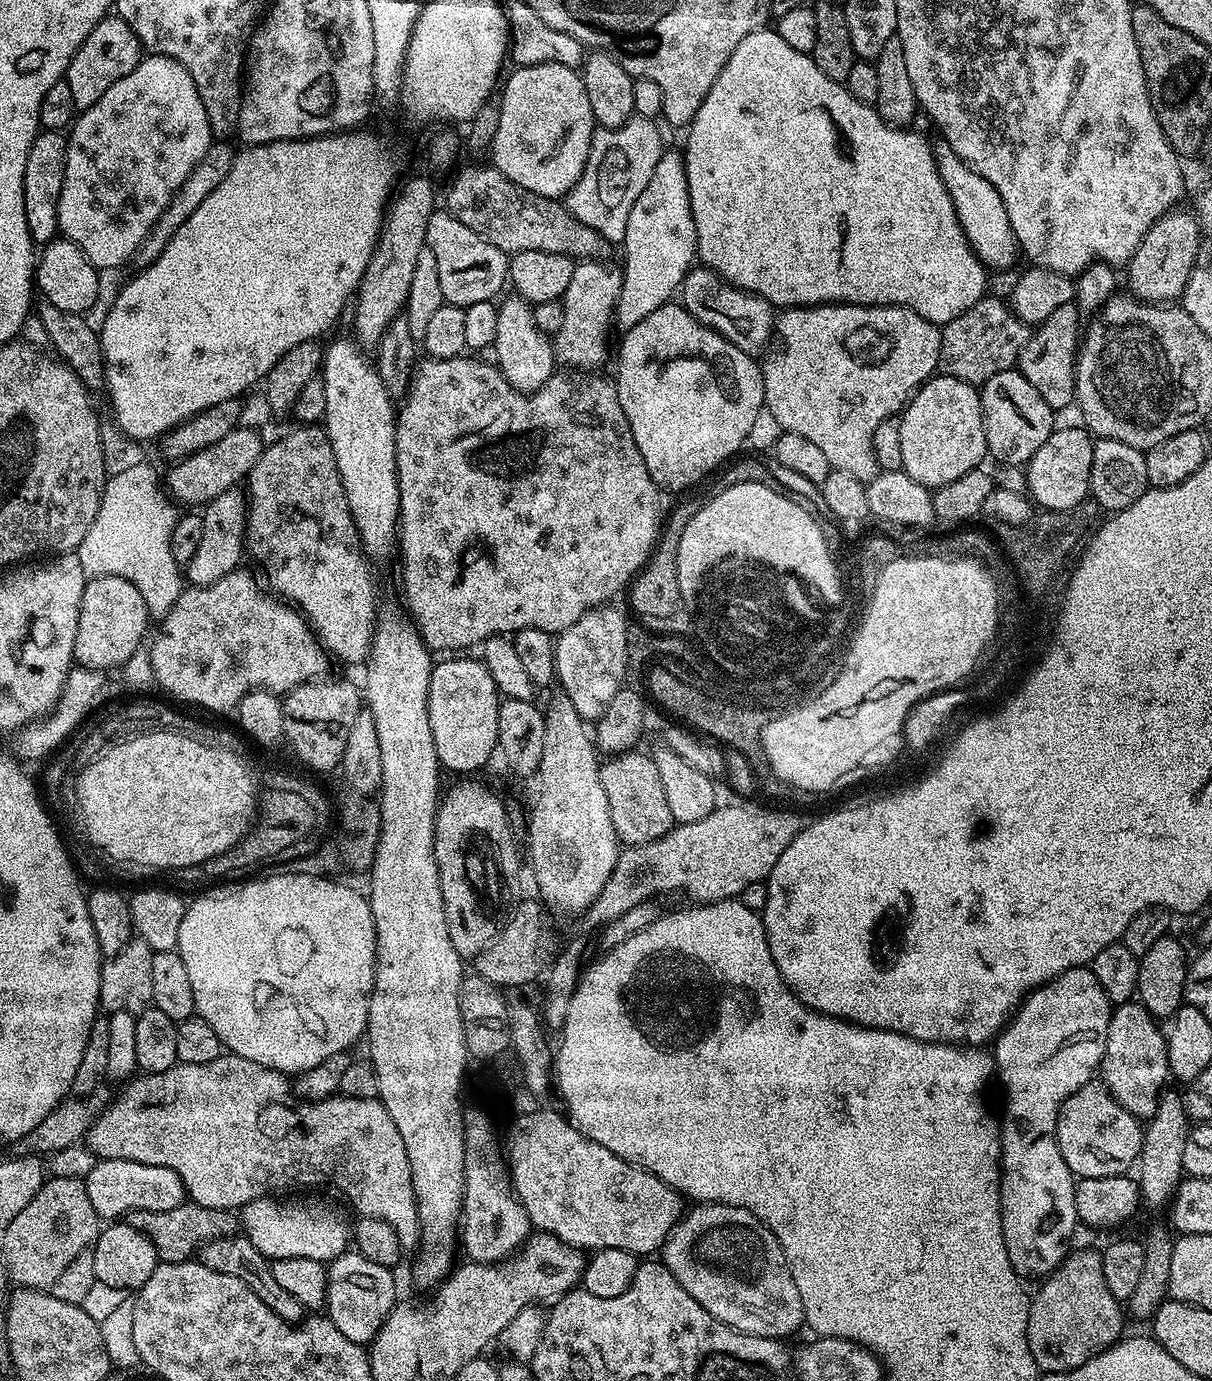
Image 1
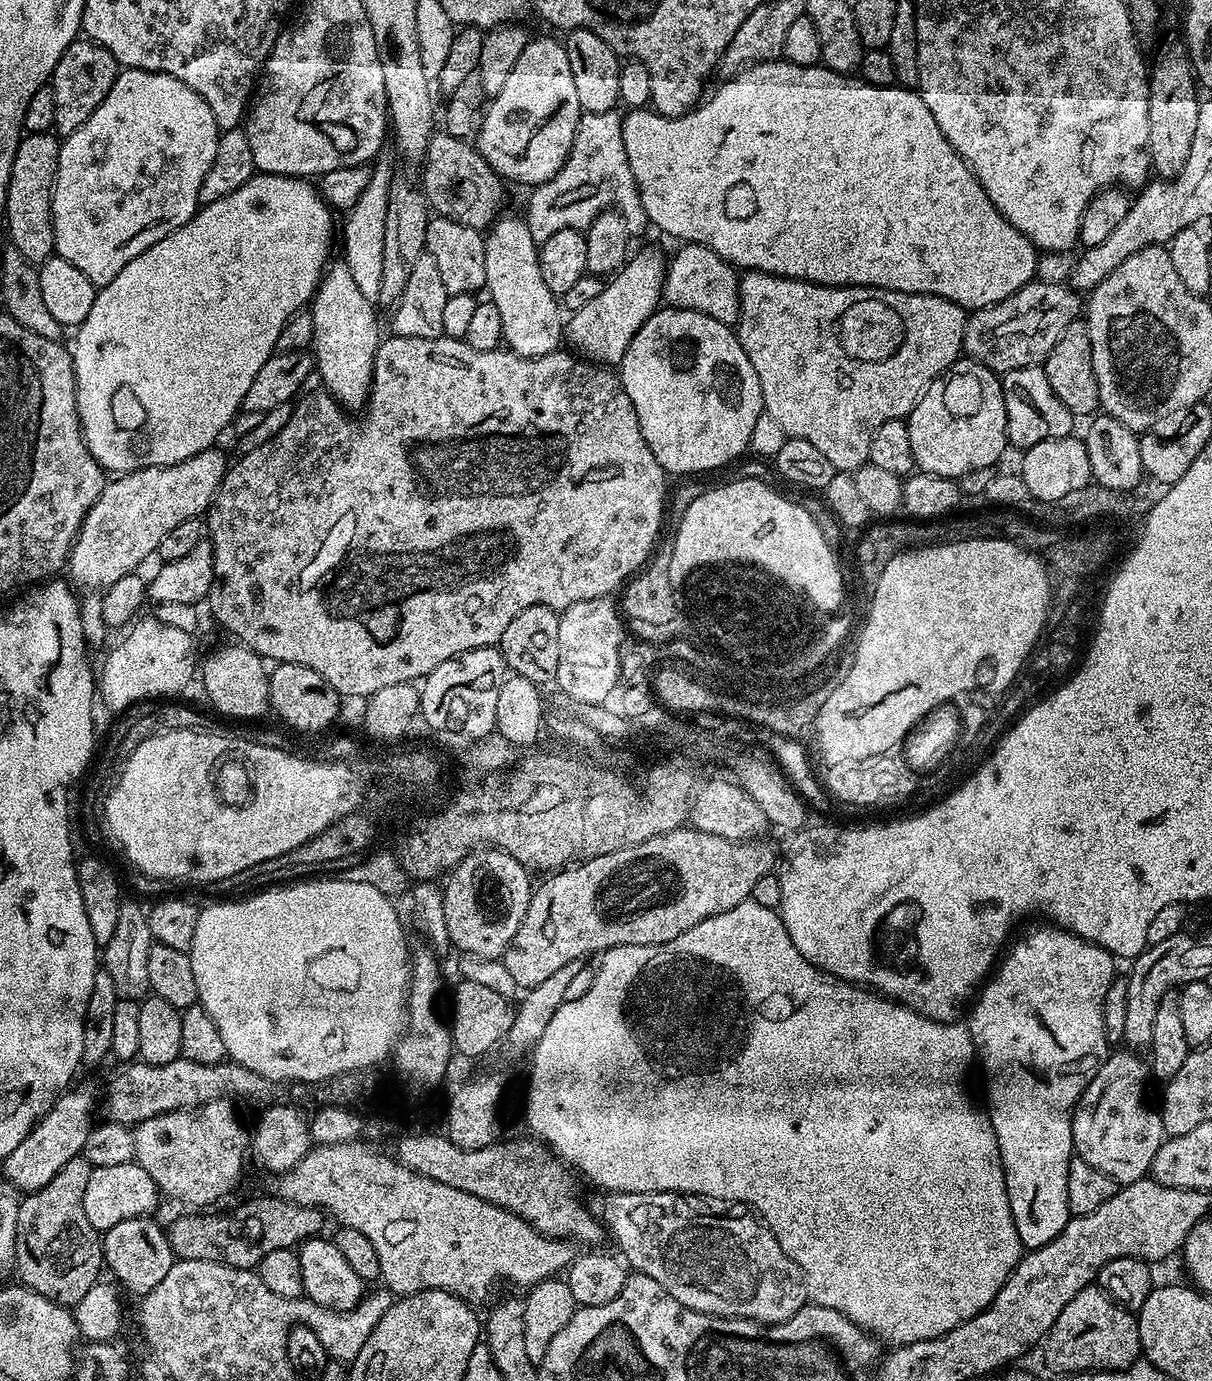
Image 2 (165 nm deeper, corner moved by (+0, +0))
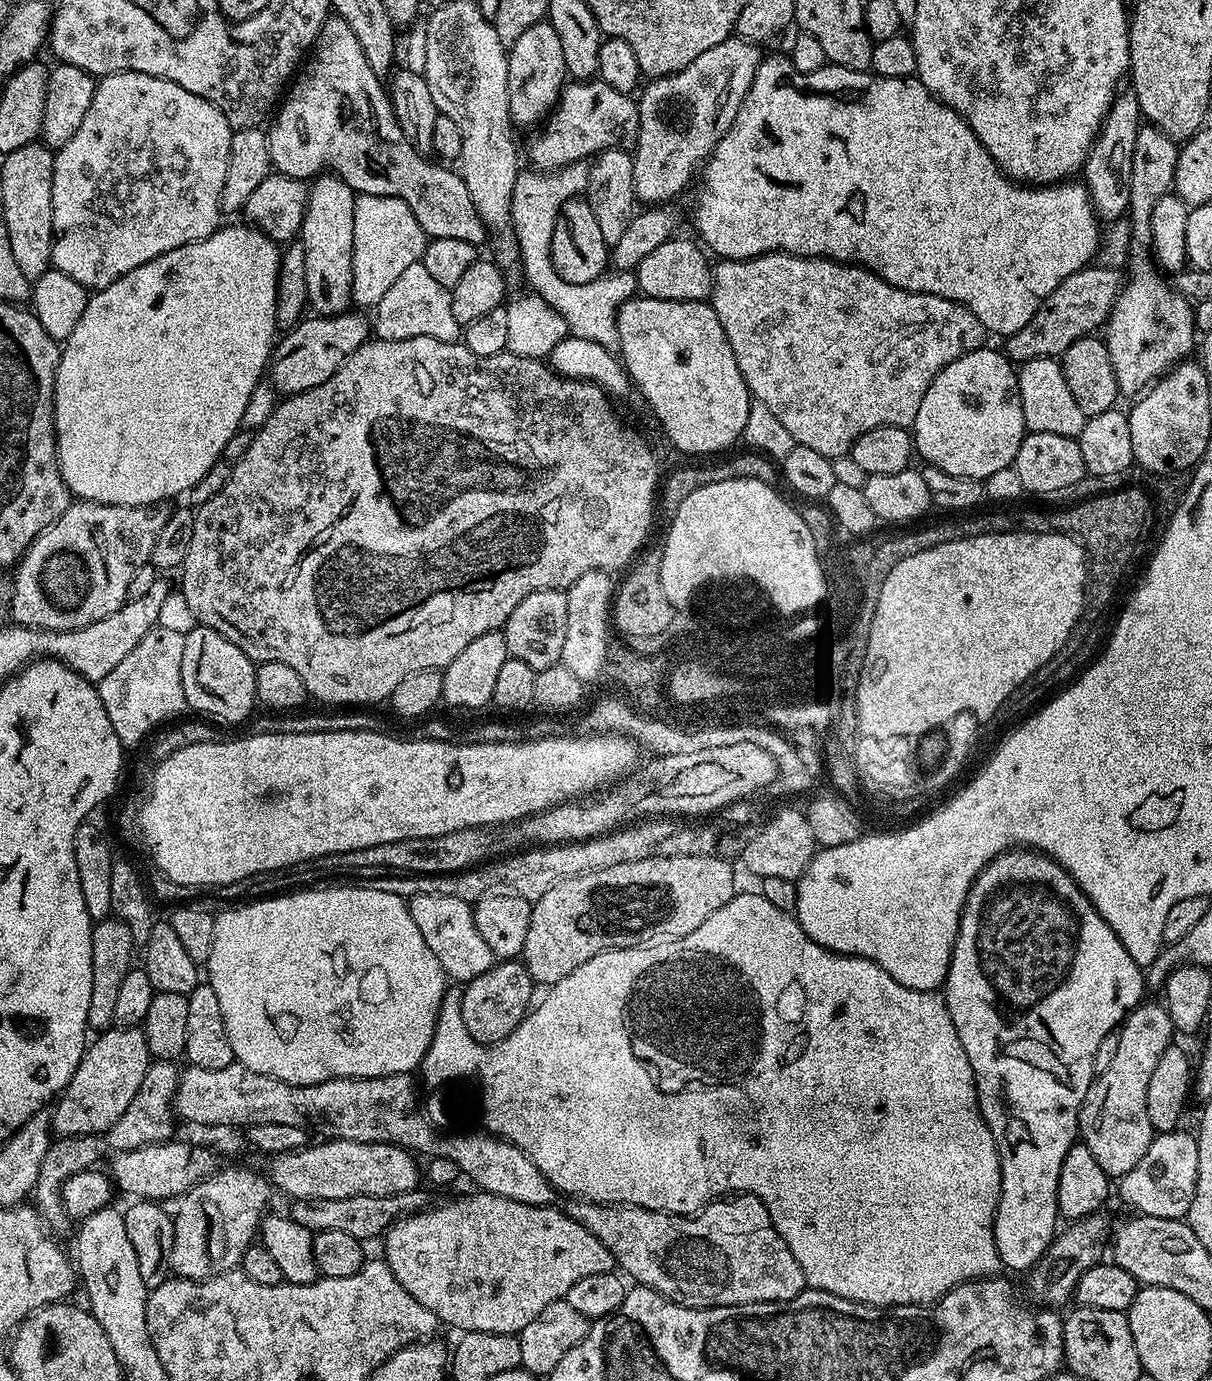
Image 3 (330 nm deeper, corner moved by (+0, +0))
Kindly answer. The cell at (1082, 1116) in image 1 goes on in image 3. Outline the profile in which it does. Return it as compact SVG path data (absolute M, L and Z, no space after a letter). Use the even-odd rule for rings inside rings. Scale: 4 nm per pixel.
M1148 1003L1137 1004L1119 1025L1119 1047L1115 1059L1093 1079L1080 1107L1079 1139L1110 1178L1119 1178L1134 1170L1142 1154L1150 1150L1154 1135L1150 1114L1146 1114L1146 1090L1150 1090L1150 1078L1158 1058L1162 1058L1168 1045L1173 1043L1174 1029L1163 1003Z

